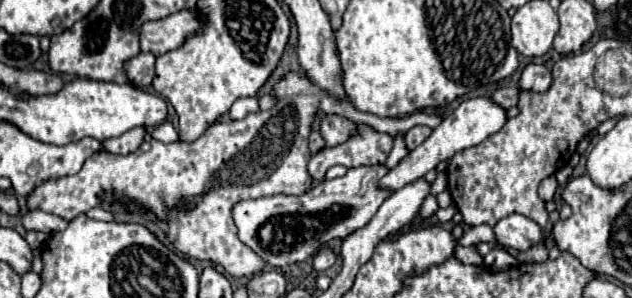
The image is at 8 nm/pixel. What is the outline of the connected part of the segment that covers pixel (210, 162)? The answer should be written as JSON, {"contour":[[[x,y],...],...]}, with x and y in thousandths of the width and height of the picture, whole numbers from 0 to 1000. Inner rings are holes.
{"contour":[[[454,245],[432,299],[441,346],[426,372],[397,379],[378,406],[343,406],[337,413],[312,473],[293,480],[252,480],[239,473],[233,507],[214,507],[204,520],[179,520],[157,507],[144,520],[131,567],[122,587],[78,601],[62,621],[49,654],[43,654],[43,701],[65,701],[71,715],[84,715],[103,742],[138,715],[147,695],[160,688],[160,654],[176,648],[182,674],[191,681],[217,681],[223,701],[239,708],[252,742],[264,755],[264,802],[274,815],[280,842],[286,842],[299,869],[334,876],[353,896],[366,930],[400,930],[413,916],[422,889],[400,836],[394,836],[375,795],[375,762],[369,742],[369,695],[378,674],[422,661],[422,654],[479,654],[489,641],[495,601],[486,574],[489,547],[489,440],[495,393],[502,379],[508,299],[502,299],[479,245]]]}

